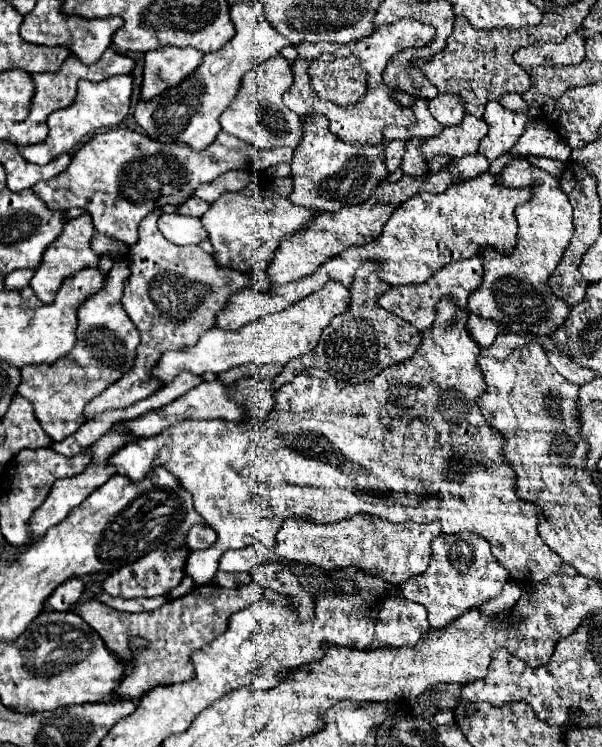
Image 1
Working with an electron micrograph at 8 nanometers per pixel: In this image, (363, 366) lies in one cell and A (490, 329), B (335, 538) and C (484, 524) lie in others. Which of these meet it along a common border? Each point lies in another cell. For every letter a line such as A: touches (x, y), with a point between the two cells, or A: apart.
A: apart
B: apart
C: touches (378, 372)

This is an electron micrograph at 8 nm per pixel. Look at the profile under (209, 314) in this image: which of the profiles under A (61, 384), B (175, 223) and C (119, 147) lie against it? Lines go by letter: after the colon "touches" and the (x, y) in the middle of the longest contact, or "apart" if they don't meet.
A: touches (136, 348)
B: touches (168, 239)
C: touches (140, 222)

